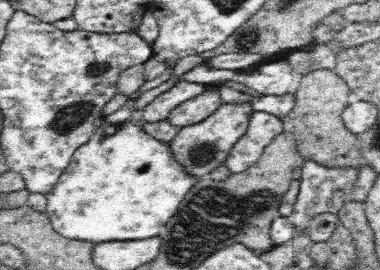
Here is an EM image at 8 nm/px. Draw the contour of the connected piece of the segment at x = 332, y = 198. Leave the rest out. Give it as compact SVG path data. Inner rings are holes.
M312 160L304 162L302 176L299 178L299 193L293 206L293 213L287 219L295 227L295 234L306 232L310 220L322 213L337 214L345 202L352 201L352 188L356 182L359 168L326 168Z

